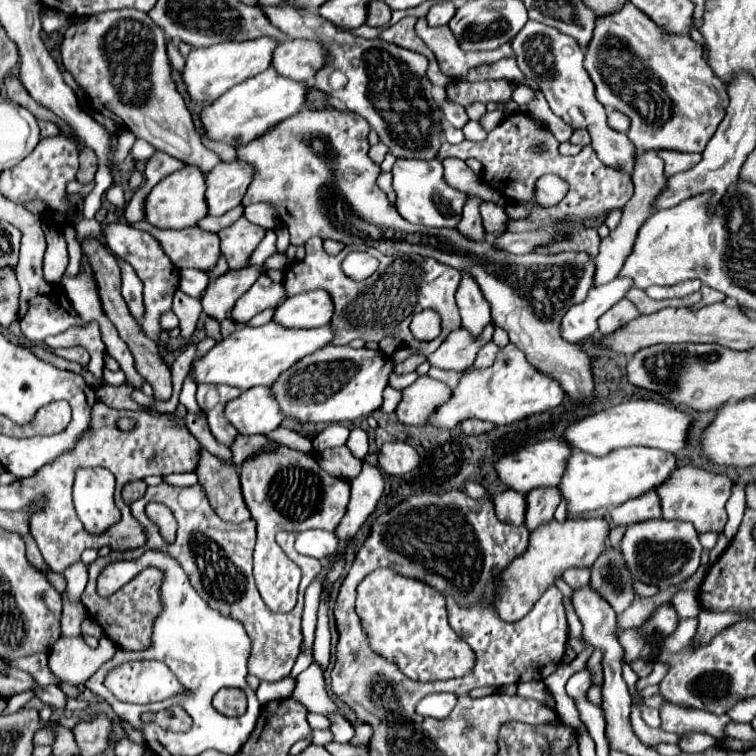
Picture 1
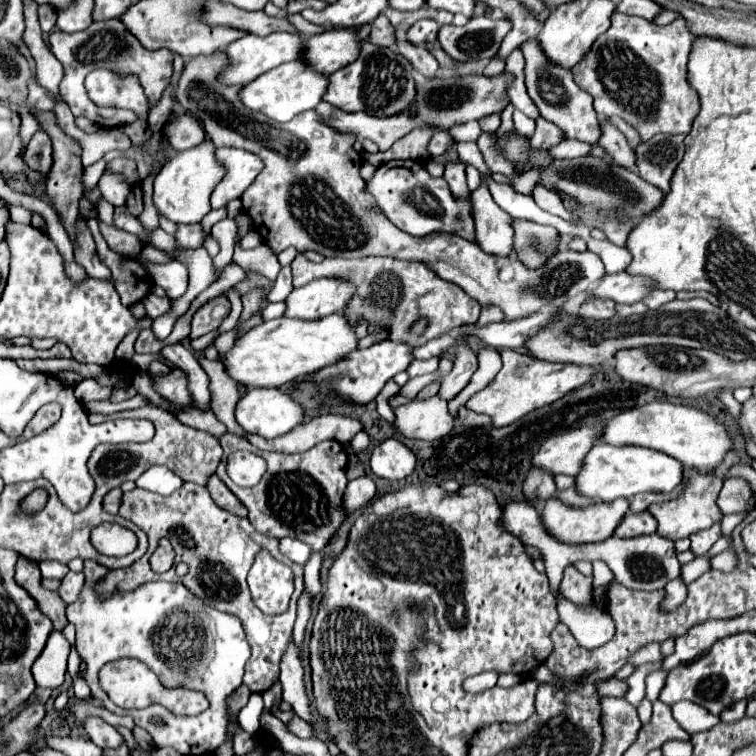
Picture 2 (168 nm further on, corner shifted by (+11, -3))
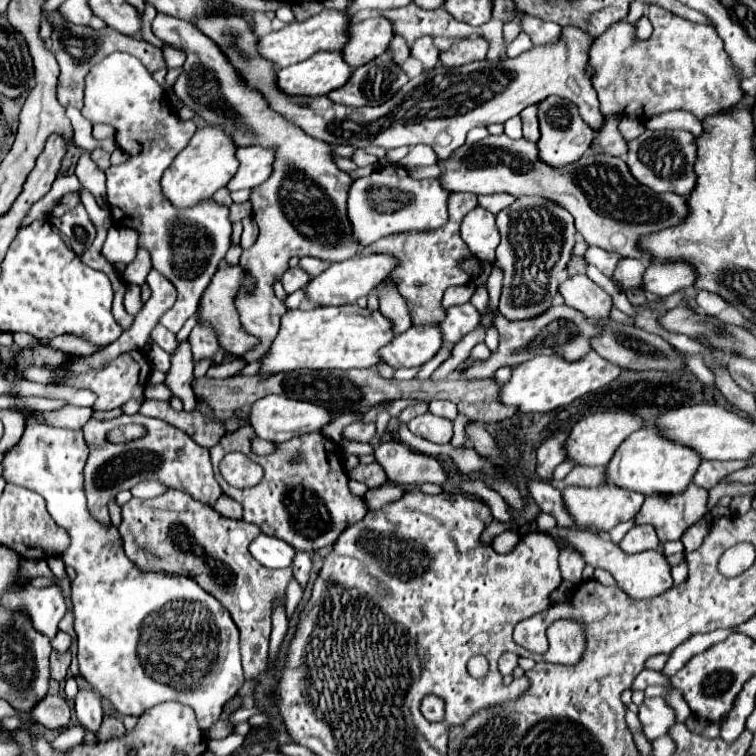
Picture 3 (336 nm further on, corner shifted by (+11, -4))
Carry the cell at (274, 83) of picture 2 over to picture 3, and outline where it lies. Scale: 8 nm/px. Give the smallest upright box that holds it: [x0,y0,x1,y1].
[278,52,352,96]

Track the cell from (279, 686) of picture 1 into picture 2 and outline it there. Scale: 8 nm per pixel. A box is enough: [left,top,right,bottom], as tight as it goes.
[240,693,264,735]

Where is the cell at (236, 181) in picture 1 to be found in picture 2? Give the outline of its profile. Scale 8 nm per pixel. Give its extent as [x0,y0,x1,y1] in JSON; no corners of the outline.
[210,149,262,209]

